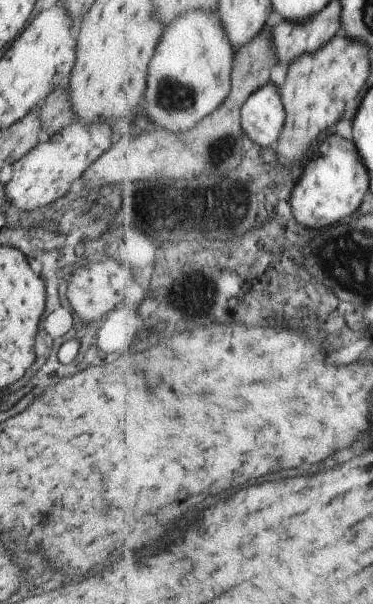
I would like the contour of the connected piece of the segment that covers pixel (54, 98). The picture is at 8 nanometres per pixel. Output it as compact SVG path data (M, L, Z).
M52 90L49 95L45 96L39 112L41 129L49 129L49 133L57 133L69 126L74 121L74 114L68 98L66 98L66 90Z

